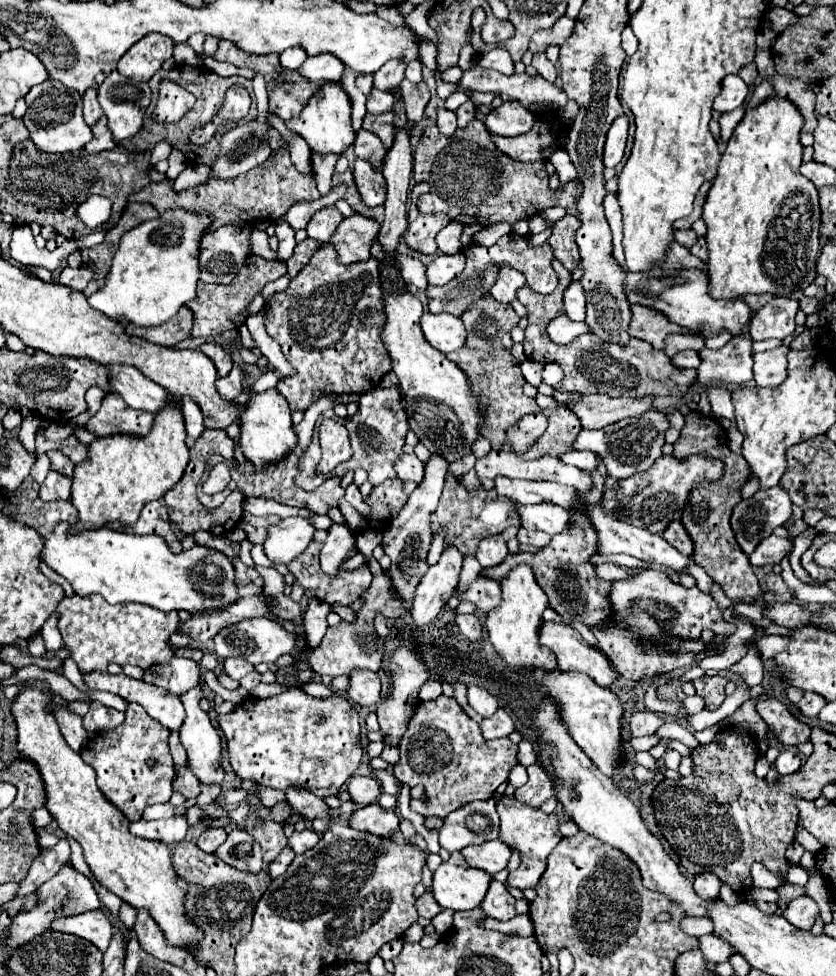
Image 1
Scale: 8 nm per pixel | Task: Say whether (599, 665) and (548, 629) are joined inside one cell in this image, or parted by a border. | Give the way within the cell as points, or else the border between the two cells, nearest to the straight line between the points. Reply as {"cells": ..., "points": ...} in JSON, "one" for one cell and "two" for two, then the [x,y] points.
{"cells":"one","points":[[574,644]]}

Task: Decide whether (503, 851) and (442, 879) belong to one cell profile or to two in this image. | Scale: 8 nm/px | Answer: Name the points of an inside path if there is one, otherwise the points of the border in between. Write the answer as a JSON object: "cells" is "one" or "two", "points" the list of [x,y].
{"cells":"two","points":[[461,851],[461,853],[465,856],[467,863],[471,867],[482,869],[483,871],[486,871],[487,873],[489,873],[489,875],[492,876]]}

